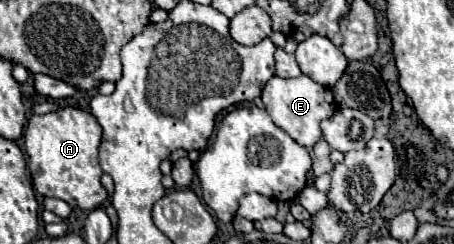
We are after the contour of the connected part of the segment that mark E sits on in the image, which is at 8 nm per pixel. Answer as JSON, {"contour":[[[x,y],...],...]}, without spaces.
{"contour":[[[300,75],[296,79],[282,79],[282,77],[272,77],[264,91],[262,91],[262,103],[266,107],[266,113],[272,117],[272,121],[284,131],[288,133],[298,145],[306,147],[308,151],[312,151],[312,147],[318,143],[318,139],[322,137],[320,131],[320,123],[328,117],[334,115],[334,97],[332,91],[328,87],[322,87],[318,83],[314,83],[310,77]]]}

